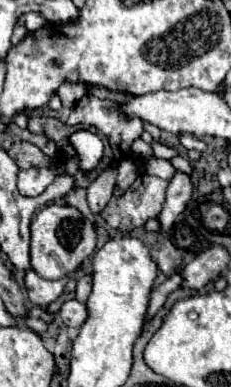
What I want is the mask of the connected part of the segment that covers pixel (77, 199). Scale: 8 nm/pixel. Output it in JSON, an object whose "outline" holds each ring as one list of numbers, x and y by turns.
{"outline":[[75,187,75,189,71,189,69,193,67,193,67,203,69,205,73,205,75,209,79,209,95,227,97,227,97,217,89,211,89,205,87,205,87,199,85,199,85,189,79,189,79,187]]}

